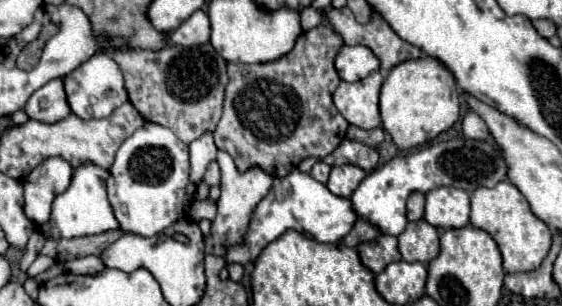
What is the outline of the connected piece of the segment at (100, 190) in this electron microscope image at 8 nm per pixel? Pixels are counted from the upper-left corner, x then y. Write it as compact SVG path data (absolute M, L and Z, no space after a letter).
M85 163L73 171L71 185L65 193L57 195L53 201L53 213L49 223L41 227L41 233L47 239L63 239L63 237L83 237L83 235L97 235L109 229L117 229L119 221L115 219L113 207L109 205L105 181L109 173L93 163Z

